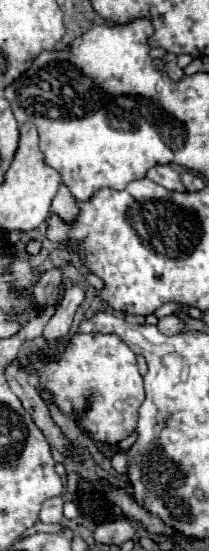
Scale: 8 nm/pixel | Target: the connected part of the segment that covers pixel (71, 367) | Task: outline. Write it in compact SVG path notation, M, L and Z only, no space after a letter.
M77 334L71 338L67 350L43 364L43 362L35 362L31 360L31 370L39 372L41 378L41 386L45 390L49 390L53 394L53 402L71 418L77 420L77 424L89 434L93 436L97 442L107 442L107 444L119 444L121 440L125 440L137 426L137 410L145 398L143 392L143 378L137 370L137 358L135 352L123 342L119 340L119 336L115 334Z

